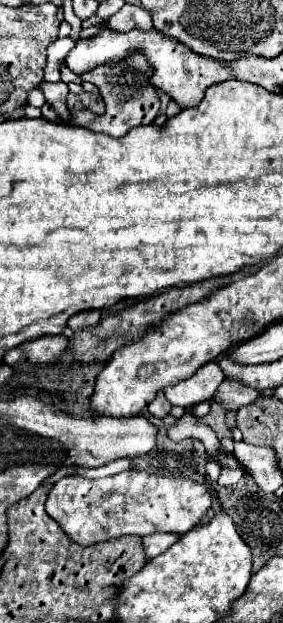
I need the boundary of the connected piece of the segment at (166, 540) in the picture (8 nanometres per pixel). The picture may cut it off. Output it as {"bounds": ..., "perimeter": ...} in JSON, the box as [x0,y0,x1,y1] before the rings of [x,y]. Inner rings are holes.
{"bounds":[142,534,178,560],"perimeter":[[[152,534],[152,536],[144,536],[142,538],[142,548],[146,552],[146,558],[152,560],[160,554],[164,554],[174,542],[178,542],[178,534]]]}

